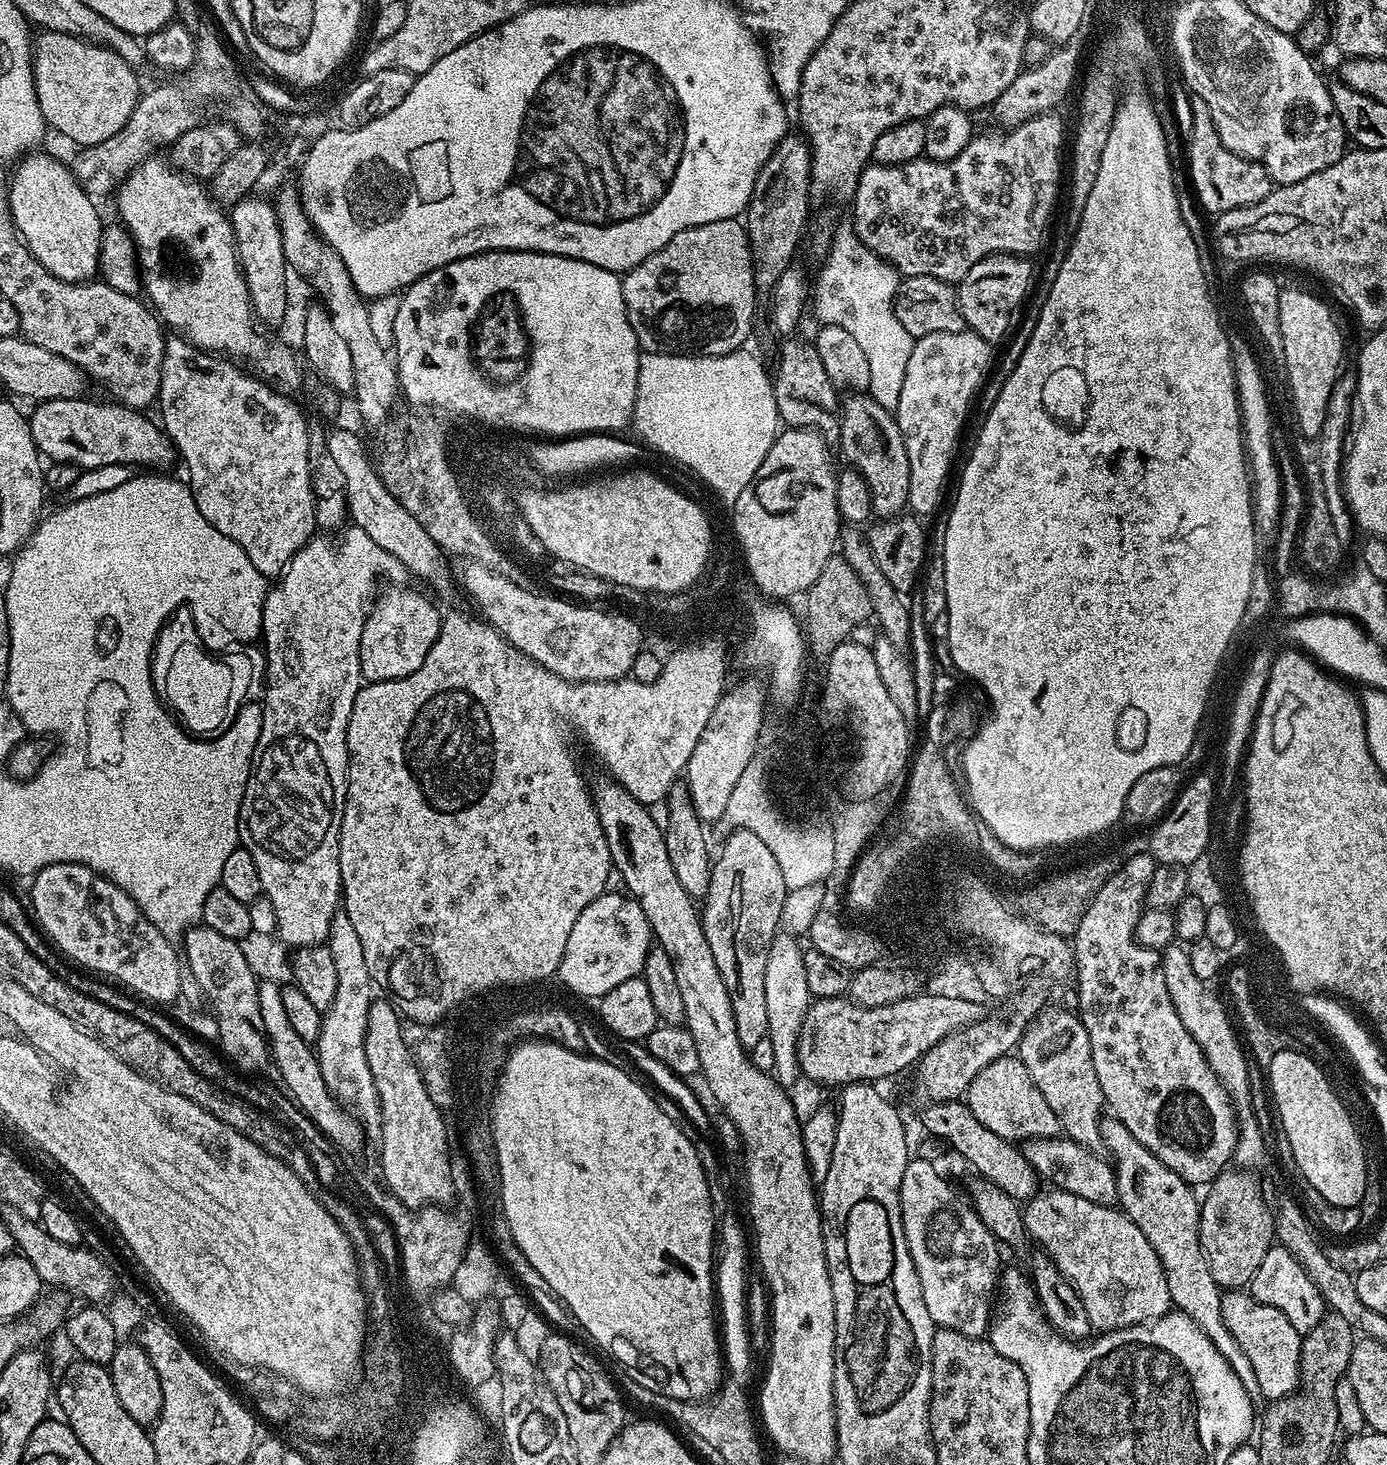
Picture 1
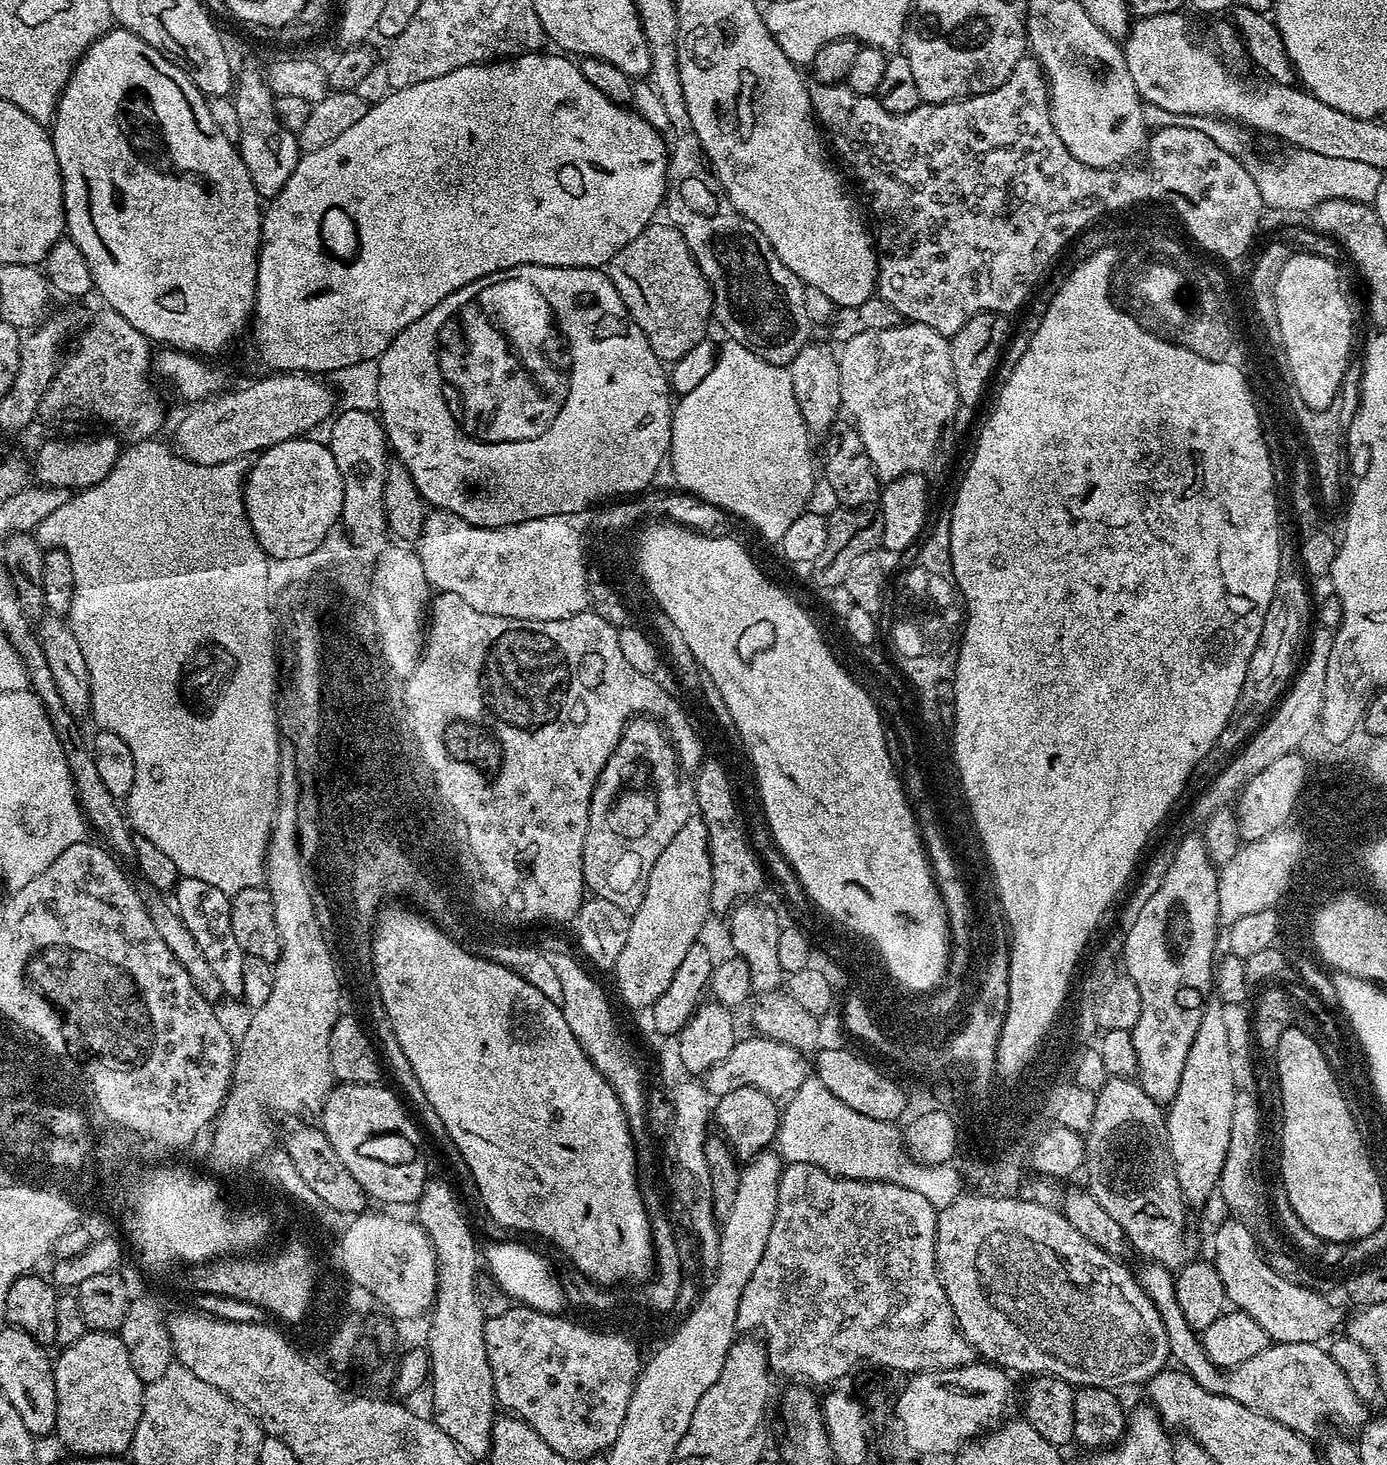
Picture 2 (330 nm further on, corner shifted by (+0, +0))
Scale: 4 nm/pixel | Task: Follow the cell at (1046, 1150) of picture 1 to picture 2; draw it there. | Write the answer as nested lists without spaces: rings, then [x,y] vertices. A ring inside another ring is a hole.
[[[1141,1263],[1138,1279],[1144,1288],[1144,1293],[1154,1302],[1158,1314],[1162,1318],[1162,1326],[1166,1326],[1168,1351],[1173,1361],[1177,1360],[1179,1367],[1188,1372],[1198,1386],[1222,1396],[1234,1398],[1234,1402],[1242,1402],[1255,1412],[1274,1418],[1274,1422],[1282,1422],[1290,1430],[1300,1436],[1315,1437],[1315,1432],[1323,1426],[1324,1420],[1337,1420],[1340,1424],[1356,1424],[1360,1426],[1369,1419],[1365,1401],[1350,1390],[1350,1382],[1346,1382],[1346,1374],[1338,1370],[1331,1351],[1319,1343],[1293,1344],[1269,1343],[1262,1354],[1254,1354],[1254,1358],[1246,1358],[1238,1367],[1224,1371],[1204,1353],[1201,1337],[1186,1322],[1182,1314],[1182,1306],[1178,1306],[1176,1293],[1176,1278],[1173,1269],[1153,1264]]]

